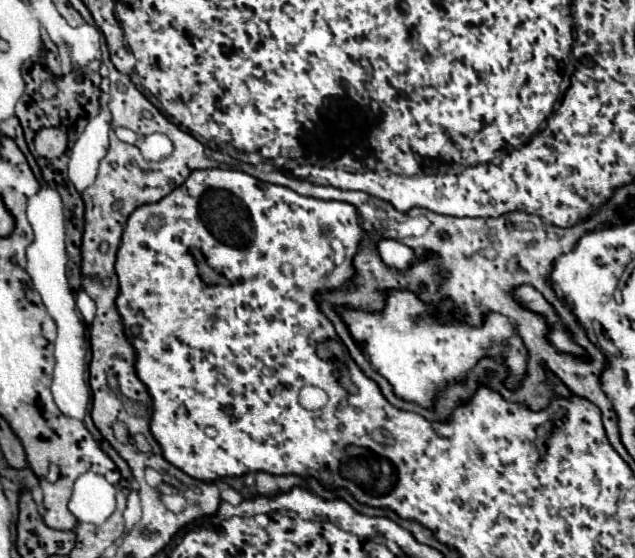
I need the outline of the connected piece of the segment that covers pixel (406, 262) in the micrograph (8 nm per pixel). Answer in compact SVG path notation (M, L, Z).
M380 240L378 242L378 252L380 252L384 264L388 264L390 268L404 270L404 268L412 266L414 260L416 260L414 252L408 246L400 244L398 240Z

